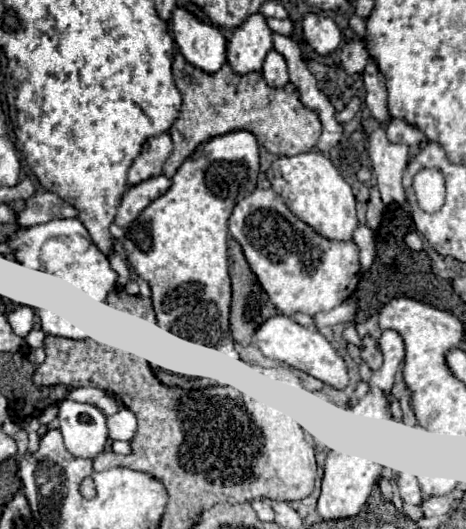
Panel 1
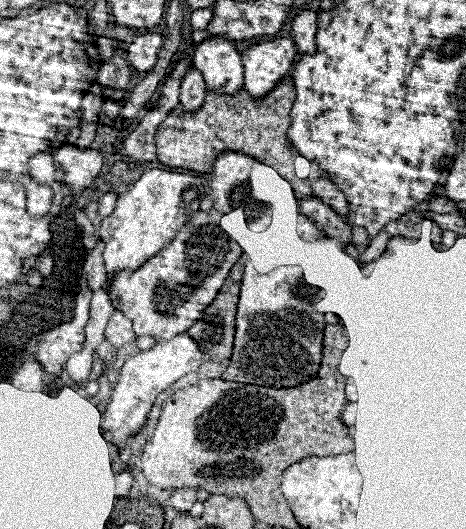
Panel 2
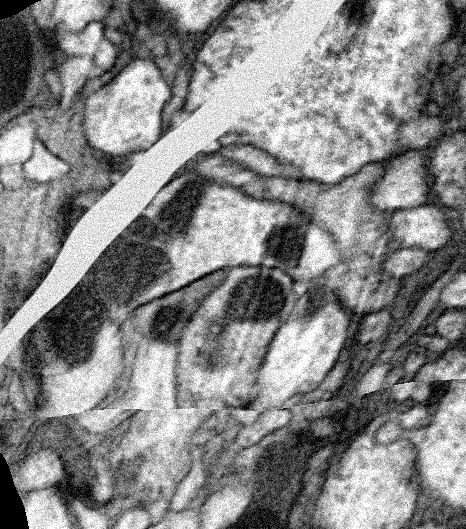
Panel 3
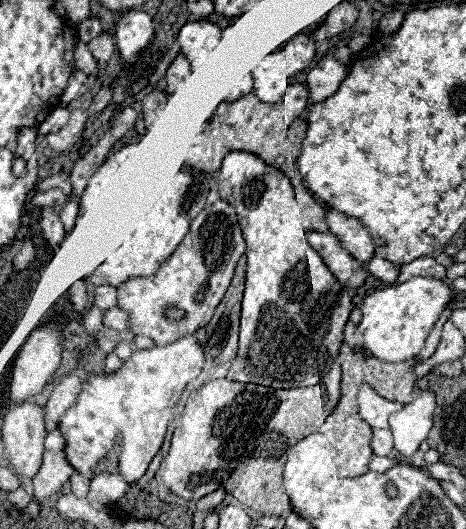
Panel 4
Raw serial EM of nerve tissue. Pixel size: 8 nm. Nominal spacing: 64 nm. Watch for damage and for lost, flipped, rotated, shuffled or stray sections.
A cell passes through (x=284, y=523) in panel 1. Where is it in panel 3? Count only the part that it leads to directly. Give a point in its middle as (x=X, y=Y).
(x=17, y=400)

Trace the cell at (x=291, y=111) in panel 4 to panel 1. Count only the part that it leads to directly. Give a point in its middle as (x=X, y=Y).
(x=202, y=47)

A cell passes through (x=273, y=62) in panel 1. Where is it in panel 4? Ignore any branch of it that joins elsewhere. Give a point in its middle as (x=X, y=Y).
(x=178, y=77)

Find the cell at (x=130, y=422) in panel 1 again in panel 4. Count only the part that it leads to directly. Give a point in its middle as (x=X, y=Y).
(x=381, y=439)

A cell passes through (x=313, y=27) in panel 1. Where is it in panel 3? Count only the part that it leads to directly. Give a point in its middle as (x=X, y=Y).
(x=459, y=293)

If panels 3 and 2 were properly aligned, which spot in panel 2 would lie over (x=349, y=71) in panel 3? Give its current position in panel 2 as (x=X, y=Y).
(x=385, y=81)

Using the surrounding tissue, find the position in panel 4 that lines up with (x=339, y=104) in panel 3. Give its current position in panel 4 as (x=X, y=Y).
(x=380, y=139)

